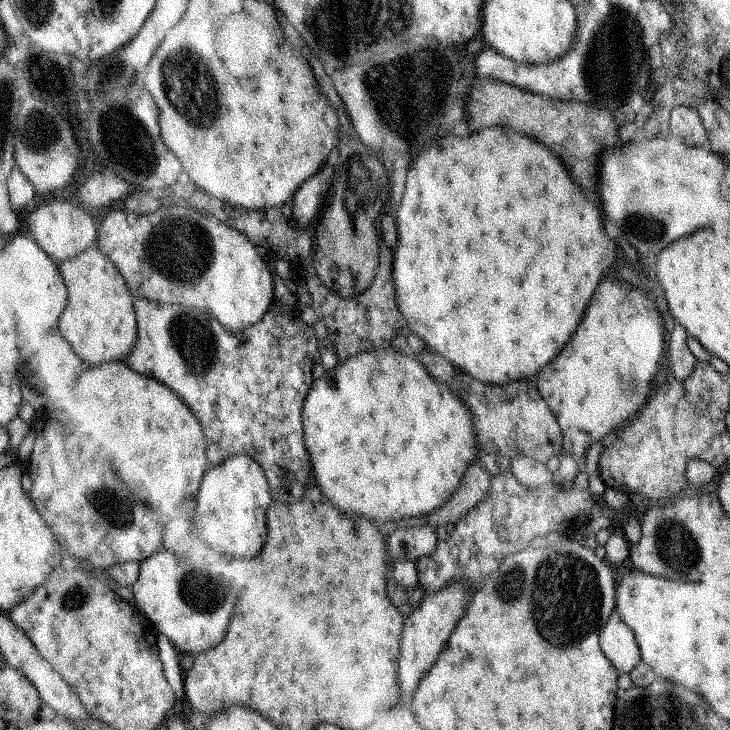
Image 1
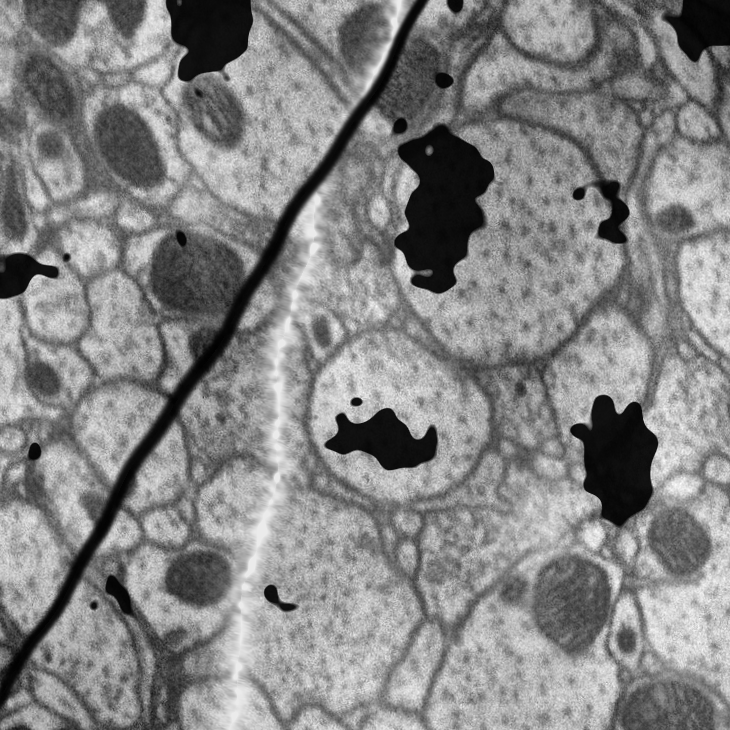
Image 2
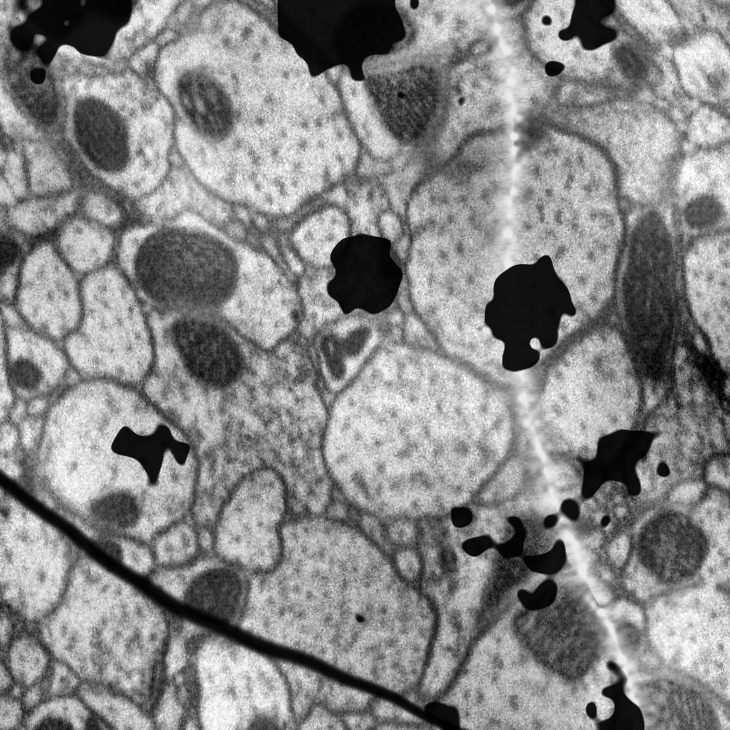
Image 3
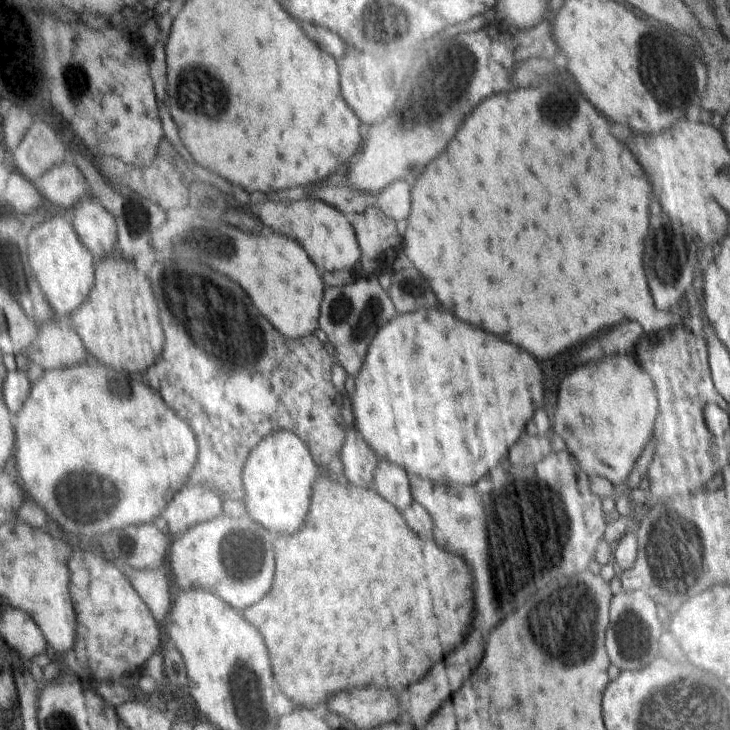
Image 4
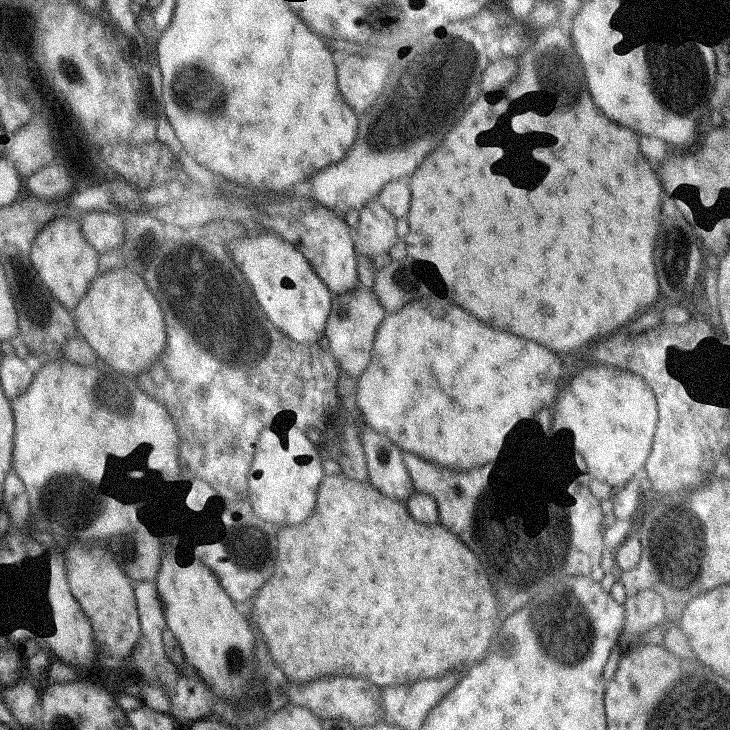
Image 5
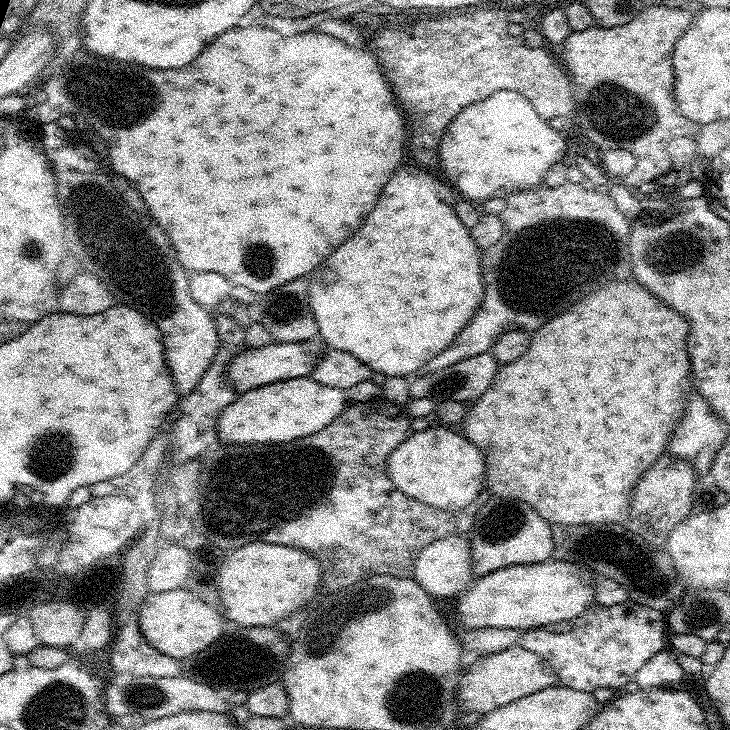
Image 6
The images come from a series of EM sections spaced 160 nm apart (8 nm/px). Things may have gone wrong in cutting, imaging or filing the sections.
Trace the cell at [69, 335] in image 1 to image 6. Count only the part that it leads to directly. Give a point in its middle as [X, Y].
[259, 584]

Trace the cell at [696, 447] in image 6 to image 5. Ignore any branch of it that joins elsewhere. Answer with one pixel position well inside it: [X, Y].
[405, 706]

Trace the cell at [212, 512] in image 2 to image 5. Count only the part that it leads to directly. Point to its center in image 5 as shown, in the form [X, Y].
[288, 470]

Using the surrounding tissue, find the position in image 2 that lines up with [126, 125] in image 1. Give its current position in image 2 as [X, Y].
[141, 145]

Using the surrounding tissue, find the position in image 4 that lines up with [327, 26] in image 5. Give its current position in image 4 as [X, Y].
[327, 26]

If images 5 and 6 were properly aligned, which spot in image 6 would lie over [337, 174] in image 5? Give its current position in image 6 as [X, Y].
[174, 339]

